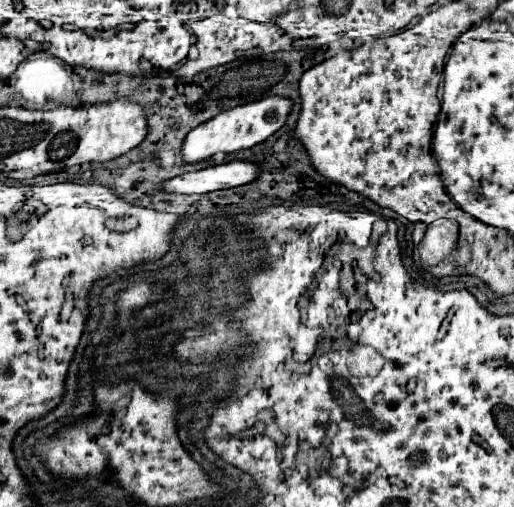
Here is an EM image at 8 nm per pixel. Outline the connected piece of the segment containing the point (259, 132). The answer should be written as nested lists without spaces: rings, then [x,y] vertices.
[[[264,98],[258,102],[250,102],[244,106],[236,106],[232,110],[220,112],[212,120],[196,126],[182,142],[182,162],[186,164],[198,164],[208,158],[212,158],[218,152],[232,154],[238,150],[252,148],[254,144],[264,142],[268,136],[272,136],[276,130],[280,130],[286,122],[286,116],[292,108],[292,102],[288,98]]]

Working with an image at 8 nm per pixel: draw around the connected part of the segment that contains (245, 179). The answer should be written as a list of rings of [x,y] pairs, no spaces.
[[[226,162],[208,166],[204,170],[186,172],[182,176],[170,178],[160,186],[160,192],[166,194],[208,194],[222,188],[234,188],[252,182],[258,176],[258,170],[252,162]]]

